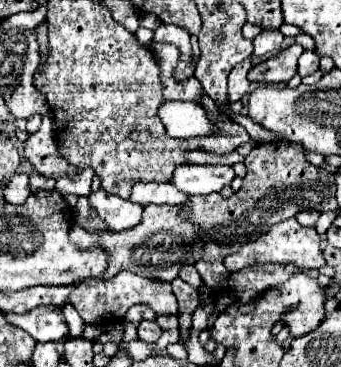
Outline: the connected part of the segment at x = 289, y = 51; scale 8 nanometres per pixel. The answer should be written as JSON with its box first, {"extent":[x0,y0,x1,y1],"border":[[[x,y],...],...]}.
{"extent":[249,43,305,83],"border":[[[297,43],[273,55],[267,61],[257,63],[249,71],[249,81],[253,83],[287,83],[297,73],[297,59],[305,49]]]}

